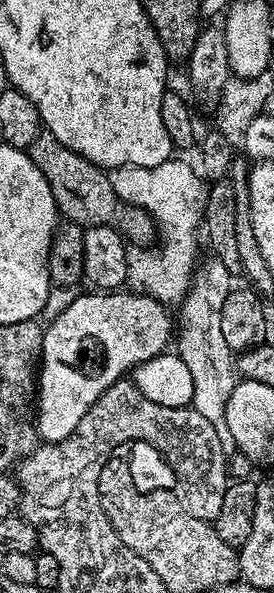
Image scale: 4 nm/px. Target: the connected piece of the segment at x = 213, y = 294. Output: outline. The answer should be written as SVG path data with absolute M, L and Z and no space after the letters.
M208 257L195 268L193 283L178 311L178 332L176 335L176 352L184 359L191 372L193 399L191 408L198 406L198 397L218 397L218 385L231 385L238 382L236 363L232 361L234 351L228 347L221 333L221 308L234 285L233 276L220 263L218 258Z

